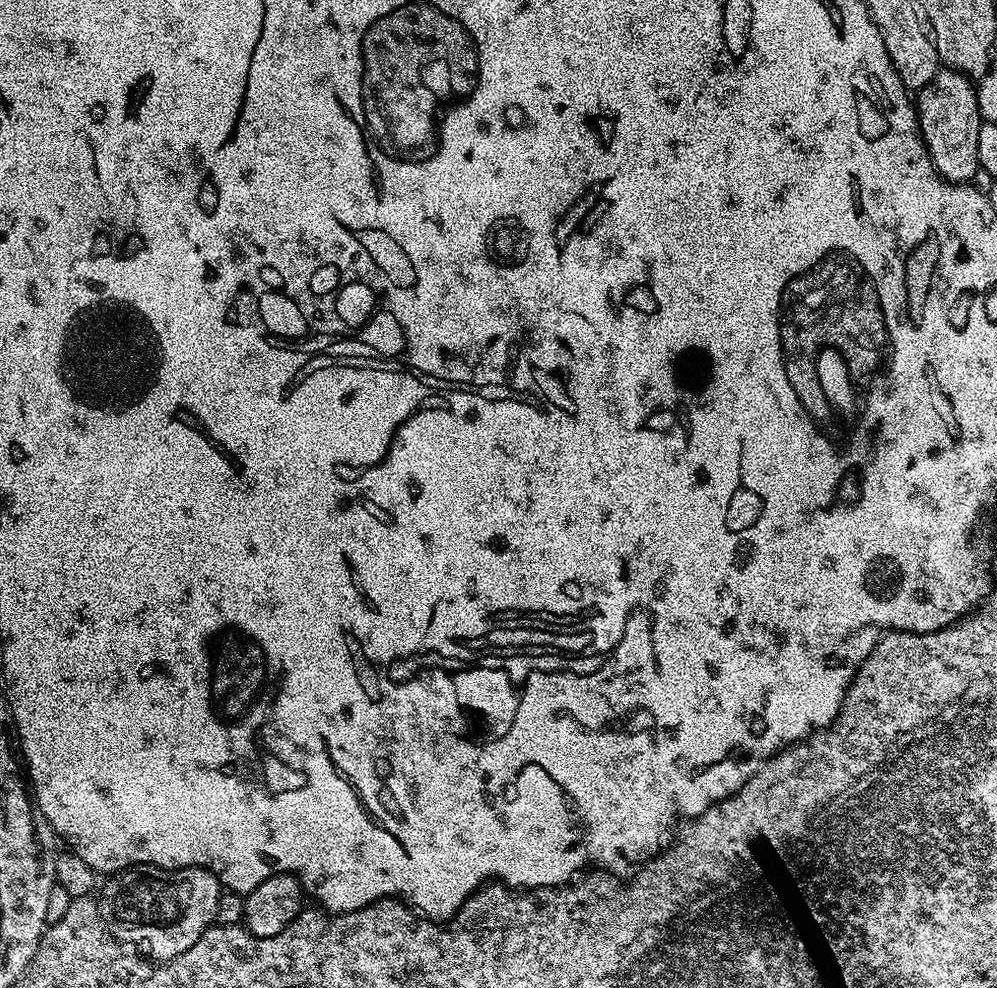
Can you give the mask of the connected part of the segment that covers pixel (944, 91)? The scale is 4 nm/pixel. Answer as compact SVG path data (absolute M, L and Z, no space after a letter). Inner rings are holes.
M941 67L939 72L915 93L916 120L936 172L951 184L968 184L981 171L978 158L978 136L981 126L977 85L953 68Z

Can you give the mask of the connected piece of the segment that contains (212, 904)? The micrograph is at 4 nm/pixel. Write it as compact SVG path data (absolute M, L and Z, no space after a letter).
M133 866L111 873L98 892L100 913L112 937L152 962L186 954L207 928L213 927L222 885L205 868Z

